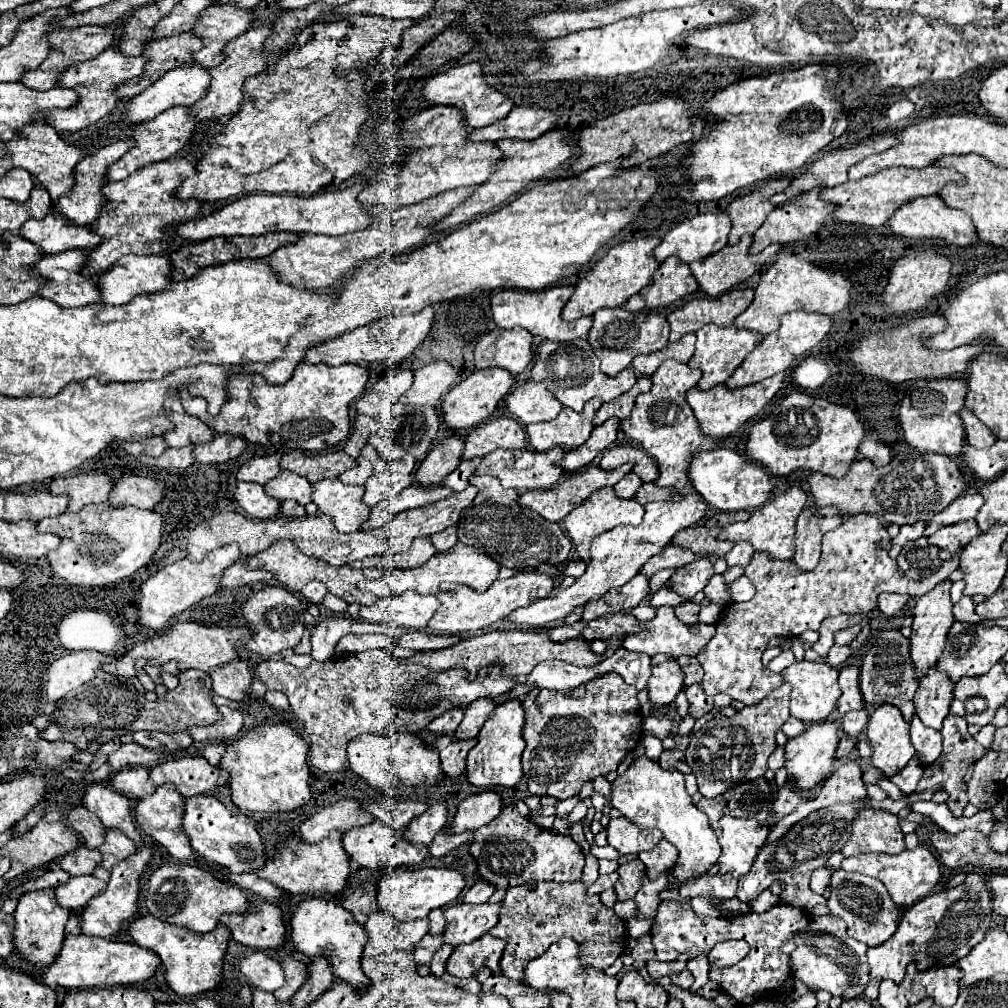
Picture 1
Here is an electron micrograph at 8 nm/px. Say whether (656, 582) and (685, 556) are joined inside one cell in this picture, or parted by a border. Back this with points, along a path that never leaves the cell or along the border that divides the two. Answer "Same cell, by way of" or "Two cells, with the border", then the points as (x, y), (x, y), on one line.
Two cells, with the border (649, 578), (651, 578), (660, 570), (676, 568)

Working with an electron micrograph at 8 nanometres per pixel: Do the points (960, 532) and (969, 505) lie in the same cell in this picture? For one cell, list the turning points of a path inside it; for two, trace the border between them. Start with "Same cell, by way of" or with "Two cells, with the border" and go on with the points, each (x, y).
Two cells, with the border (928, 538), (933, 533), (936, 533), (939, 529), (941, 529), (941, 527), (954, 525), (959, 521), (975, 519)

